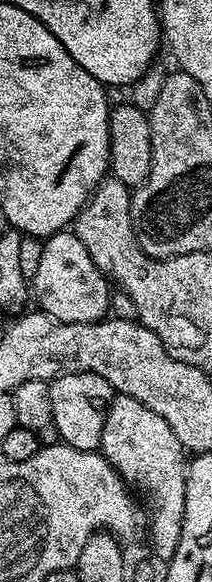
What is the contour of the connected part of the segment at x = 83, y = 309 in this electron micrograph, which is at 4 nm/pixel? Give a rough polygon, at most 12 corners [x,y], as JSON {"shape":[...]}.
{"shape":[[70,229],[43,242],[33,279],[42,313],[102,322],[108,275]]}

